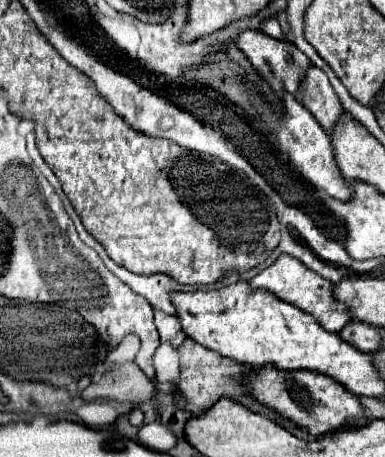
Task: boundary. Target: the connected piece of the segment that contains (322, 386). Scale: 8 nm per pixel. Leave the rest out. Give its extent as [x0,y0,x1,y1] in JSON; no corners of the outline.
[247,366,369,438]

